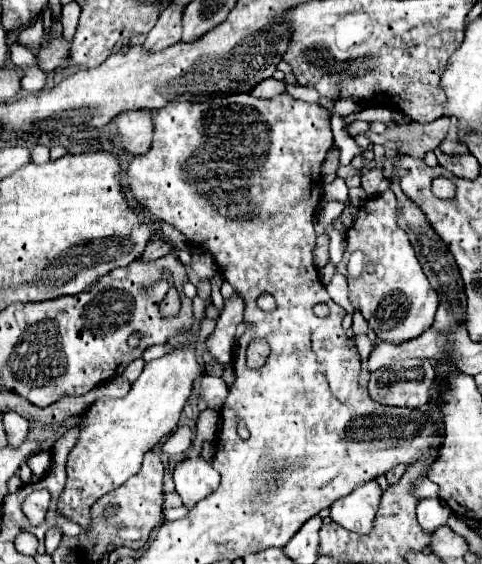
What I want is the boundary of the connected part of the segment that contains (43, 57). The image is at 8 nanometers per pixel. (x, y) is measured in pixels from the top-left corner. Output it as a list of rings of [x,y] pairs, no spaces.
[[[62,37],[52,39],[48,47],[40,49],[38,53],[38,65],[42,71],[54,71],[58,67],[68,65],[68,47]]]

